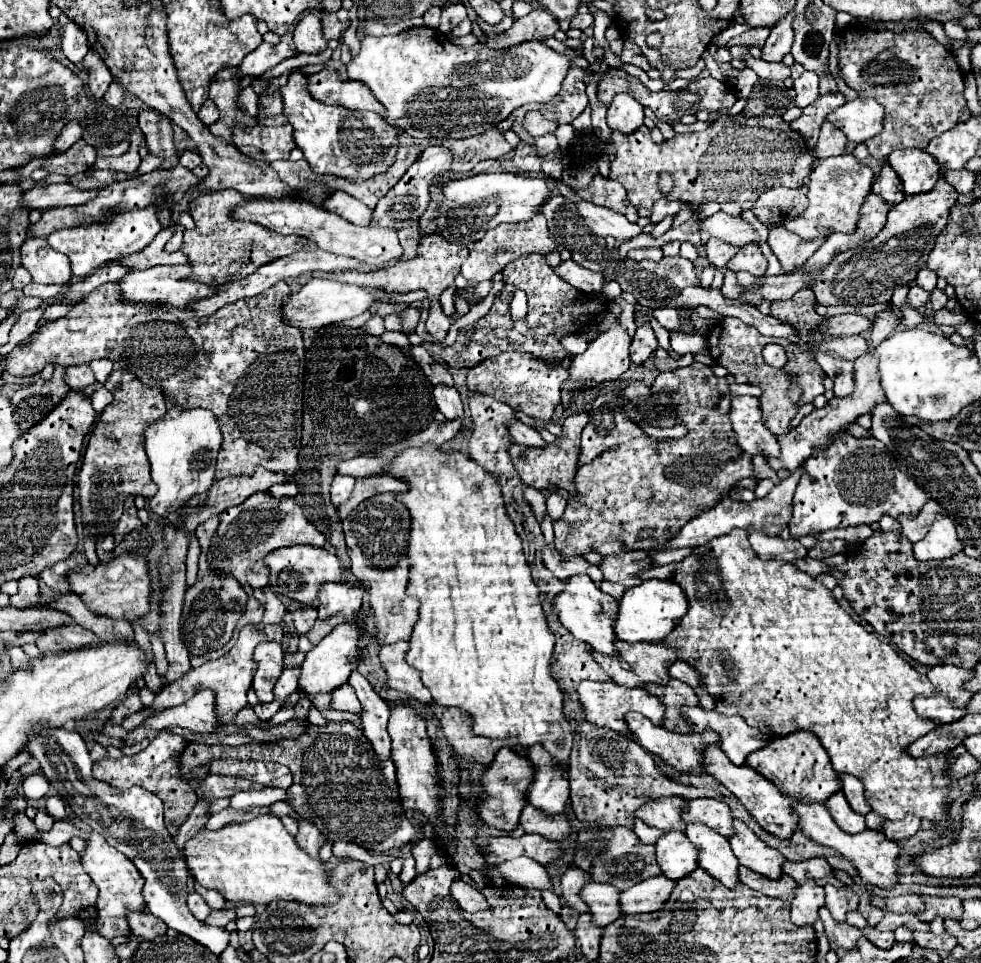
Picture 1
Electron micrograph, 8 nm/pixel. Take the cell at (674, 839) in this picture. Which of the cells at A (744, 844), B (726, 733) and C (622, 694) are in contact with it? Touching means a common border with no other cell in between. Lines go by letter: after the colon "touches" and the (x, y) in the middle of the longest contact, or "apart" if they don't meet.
A: apart
B: apart
C: apart

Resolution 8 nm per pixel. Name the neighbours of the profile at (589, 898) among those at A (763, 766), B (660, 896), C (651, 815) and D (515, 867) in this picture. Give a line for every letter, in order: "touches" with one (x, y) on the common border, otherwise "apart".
A: apart
B: touches (619, 905)
C: apart
D: apart

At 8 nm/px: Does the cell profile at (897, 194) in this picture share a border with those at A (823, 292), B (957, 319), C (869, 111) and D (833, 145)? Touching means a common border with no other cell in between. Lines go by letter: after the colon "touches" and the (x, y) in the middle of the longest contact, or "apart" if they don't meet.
A: touches (898, 202)
B: apart
C: apart
D: apart

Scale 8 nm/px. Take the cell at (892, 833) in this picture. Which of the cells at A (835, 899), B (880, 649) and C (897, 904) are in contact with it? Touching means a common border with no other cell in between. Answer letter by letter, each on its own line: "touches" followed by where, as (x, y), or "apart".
A: apart
B: touches (903, 817)
C: apart

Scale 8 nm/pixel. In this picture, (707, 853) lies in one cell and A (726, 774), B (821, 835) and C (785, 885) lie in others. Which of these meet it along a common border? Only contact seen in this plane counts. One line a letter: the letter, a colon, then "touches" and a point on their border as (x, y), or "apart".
A: apart
B: apart
C: touches (737, 872)

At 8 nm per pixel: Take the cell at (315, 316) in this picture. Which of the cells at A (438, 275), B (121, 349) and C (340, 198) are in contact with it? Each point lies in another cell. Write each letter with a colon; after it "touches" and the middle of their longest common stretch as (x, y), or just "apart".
A: touches (367, 287)
B: touches (283, 317)
C: apart

